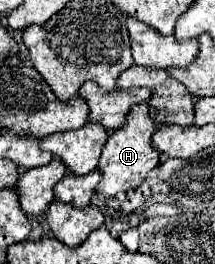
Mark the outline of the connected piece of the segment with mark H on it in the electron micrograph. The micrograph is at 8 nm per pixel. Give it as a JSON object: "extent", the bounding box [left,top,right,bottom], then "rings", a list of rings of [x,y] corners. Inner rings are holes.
{"extent":[95,104,159,198],"rings":[[[135,104],[127,114],[125,124],[117,132],[113,132],[103,146],[103,154],[97,164],[97,168],[101,170],[101,182],[95,188],[95,192],[99,196],[113,198],[119,192],[137,188],[145,180],[147,172],[151,172],[159,164],[159,152],[155,148],[151,148],[153,130],[155,130],[155,124],[153,124],[153,120],[149,120],[147,104]]]}

